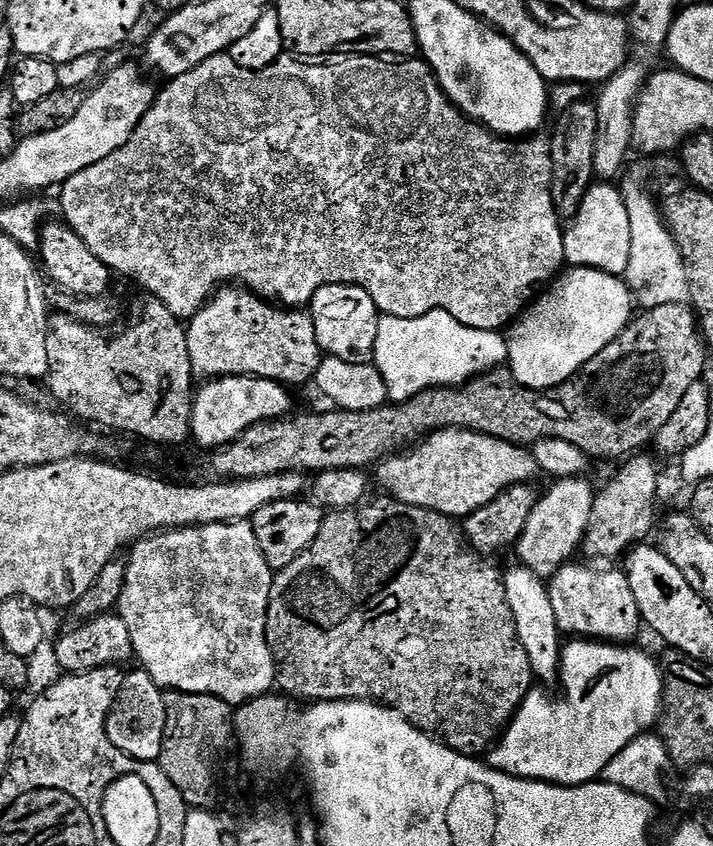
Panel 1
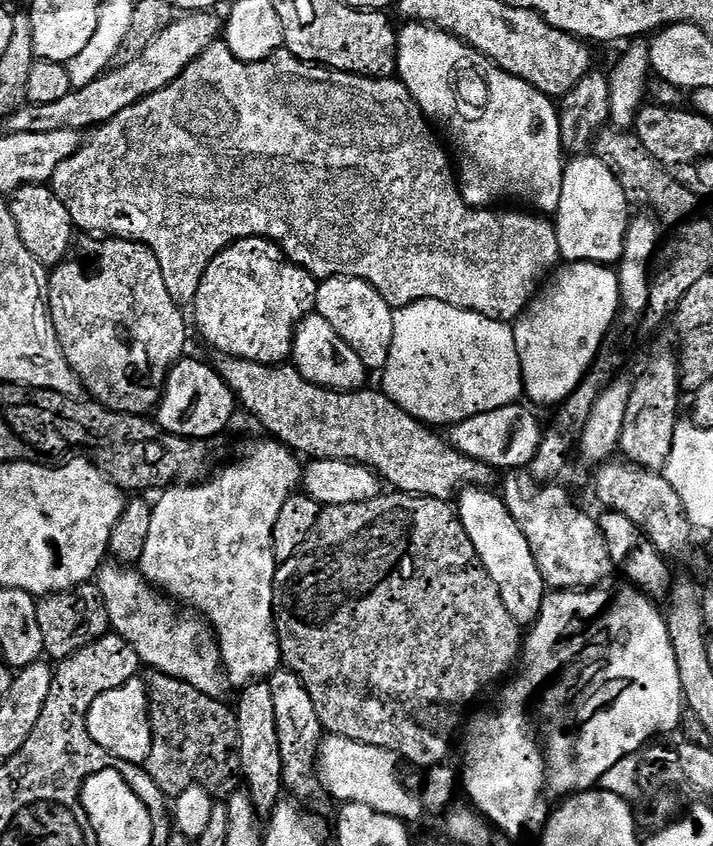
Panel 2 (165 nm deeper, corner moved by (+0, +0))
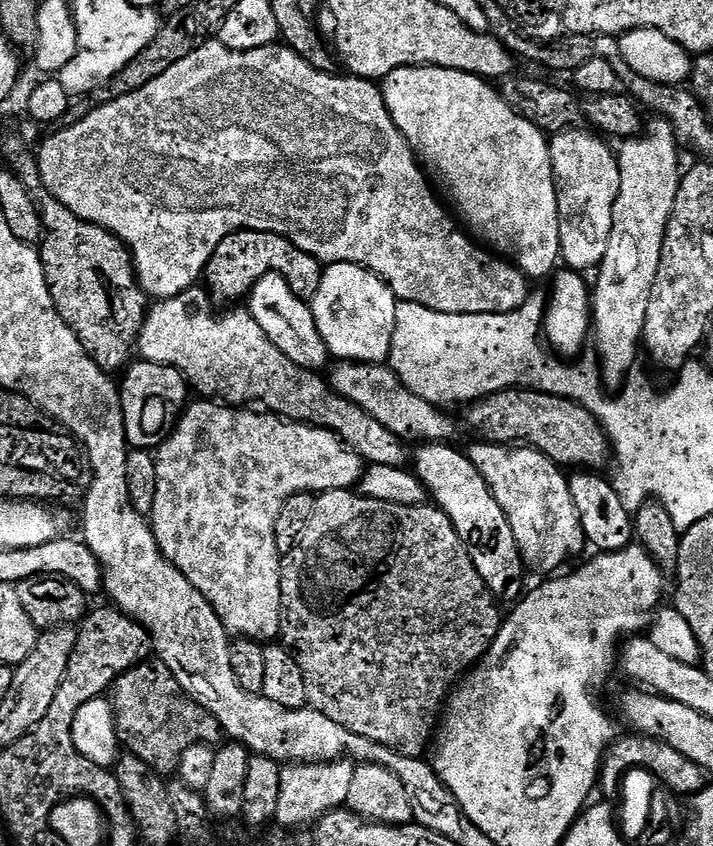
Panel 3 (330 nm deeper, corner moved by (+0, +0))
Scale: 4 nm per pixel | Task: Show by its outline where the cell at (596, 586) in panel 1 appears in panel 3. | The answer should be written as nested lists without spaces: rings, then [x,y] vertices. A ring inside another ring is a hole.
[[[476,442],[466,448],[468,460],[482,474],[486,486],[490,486],[490,494],[494,494],[494,502],[502,506],[502,514],[506,514],[506,522],[510,522],[510,530],[514,530],[514,542],[518,542],[520,557],[524,560],[525,569],[544,574],[556,574],[567,560],[580,556],[586,549],[582,522],[578,518],[578,506],[574,506],[574,494],[570,494],[569,477],[561,465],[555,464],[546,454],[536,448],[527,446],[509,446],[491,442]]]

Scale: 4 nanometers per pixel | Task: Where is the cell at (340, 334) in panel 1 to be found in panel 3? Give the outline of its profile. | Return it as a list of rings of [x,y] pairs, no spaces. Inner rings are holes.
[[[329,264],[324,268],[318,294],[314,294],[310,307],[314,322],[318,326],[318,334],[322,334],[322,342],[326,342],[328,347],[329,357],[353,364],[382,364],[387,361],[394,342],[397,303],[387,282],[378,278],[368,268],[357,264]]]

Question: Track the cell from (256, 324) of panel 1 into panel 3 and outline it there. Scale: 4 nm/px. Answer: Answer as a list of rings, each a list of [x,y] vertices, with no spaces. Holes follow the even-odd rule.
[[[247,230],[231,232],[229,236],[222,238],[222,242],[218,242],[218,250],[214,250],[214,254],[210,258],[206,269],[206,288],[213,301],[236,300],[232,302],[240,302],[247,297],[255,284],[258,283],[267,272],[277,272],[290,286],[290,290],[294,290],[294,294],[298,299],[310,302],[314,298],[314,294],[318,294],[318,286],[322,282],[324,268],[320,261],[315,260],[310,254],[298,250],[298,246],[291,244],[284,236],[279,236],[273,232],[250,232]]]

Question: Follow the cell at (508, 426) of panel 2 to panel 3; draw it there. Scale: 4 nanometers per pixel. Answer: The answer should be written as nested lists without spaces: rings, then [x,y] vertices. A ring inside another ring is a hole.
[[[340,362],[331,369],[330,387],[342,398],[362,406],[374,422],[382,422],[390,434],[405,442],[427,442],[442,444],[455,441],[456,424],[447,416],[447,411],[441,410],[437,405],[426,402],[426,398],[418,398],[414,390],[410,390],[398,378],[387,363],[382,364],[353,364]]]

